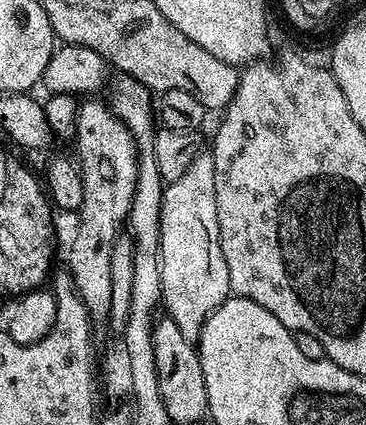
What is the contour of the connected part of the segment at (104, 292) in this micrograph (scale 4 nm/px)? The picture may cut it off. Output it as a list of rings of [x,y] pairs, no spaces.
[[[85,99],[77,106],[76,160],[83,179],[81,218],[73,233],[69,265],[77,293],[83,299],[90,318],[104,322],[111,311],[111,251],[118,233],[126,228],[131,203],[137,190],[139,150],[127,127],[113,114],[104,100]]]

